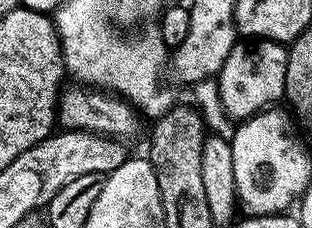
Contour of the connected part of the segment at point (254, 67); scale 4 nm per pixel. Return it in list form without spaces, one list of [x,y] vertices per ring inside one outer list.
[[[275,40],[237,43],[236,47],[230,50],[215,81],[226,114],[232,117],[233,121],[239,122],[283,101],[287,61],[288,48],[276,43]]]

